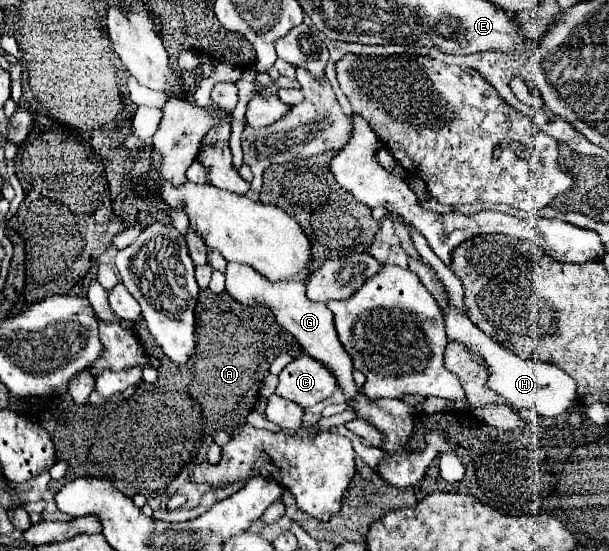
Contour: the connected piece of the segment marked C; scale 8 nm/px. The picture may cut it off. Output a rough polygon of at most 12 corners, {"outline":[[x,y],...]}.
{"outline":[[299,356],[279,374],[277,394],[303,408],[329,398],[335,378]]}

